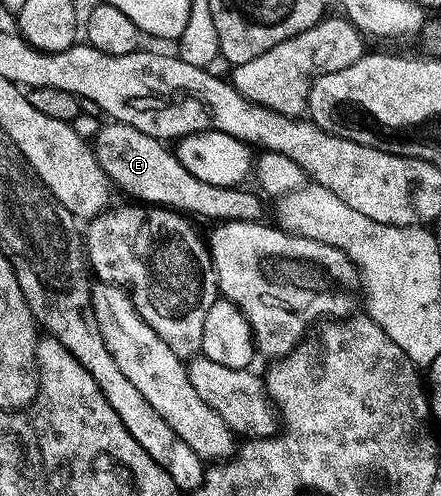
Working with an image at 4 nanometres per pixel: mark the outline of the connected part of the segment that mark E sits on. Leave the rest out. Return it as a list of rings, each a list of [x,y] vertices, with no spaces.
[[[109,122],[108,126],[101,129],[96,141],[94,140],[94,148],[99,165],[106,171],[113,186],[119,190],[121,188],[141,204],[169,208],[184,215],[197,214],[220,223],[258,223],[265,218],[264,205],[258,196],[240,187],[216,188],[202,183],[183,167],[171,148],[152,136],[142,134],[137,128]]]

